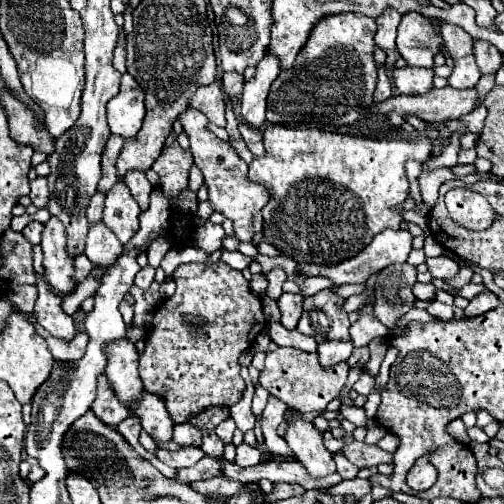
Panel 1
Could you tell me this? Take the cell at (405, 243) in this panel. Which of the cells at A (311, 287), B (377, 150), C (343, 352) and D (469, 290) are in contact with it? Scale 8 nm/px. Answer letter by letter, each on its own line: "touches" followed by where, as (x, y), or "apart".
A: touches (323, 276)
B: touches (336, 263)
C: apart
D: apart

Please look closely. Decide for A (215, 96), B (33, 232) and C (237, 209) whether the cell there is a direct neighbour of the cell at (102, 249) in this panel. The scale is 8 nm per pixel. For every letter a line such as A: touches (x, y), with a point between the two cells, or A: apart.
A: apart
B: apart
C: apart

